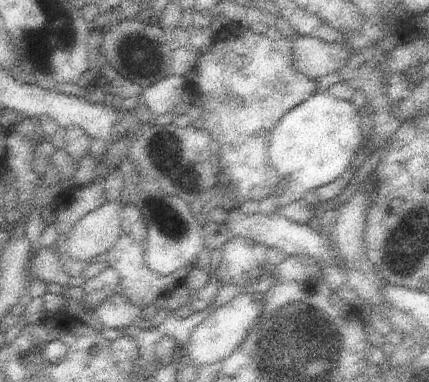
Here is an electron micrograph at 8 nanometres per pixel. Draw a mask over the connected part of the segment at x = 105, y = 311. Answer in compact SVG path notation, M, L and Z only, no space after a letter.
M116 293L98 304L94 308L94 314L100 318L104 327L112 327L121 330L148 329L150 322L144 317L143 309L132 304L124 295Z

